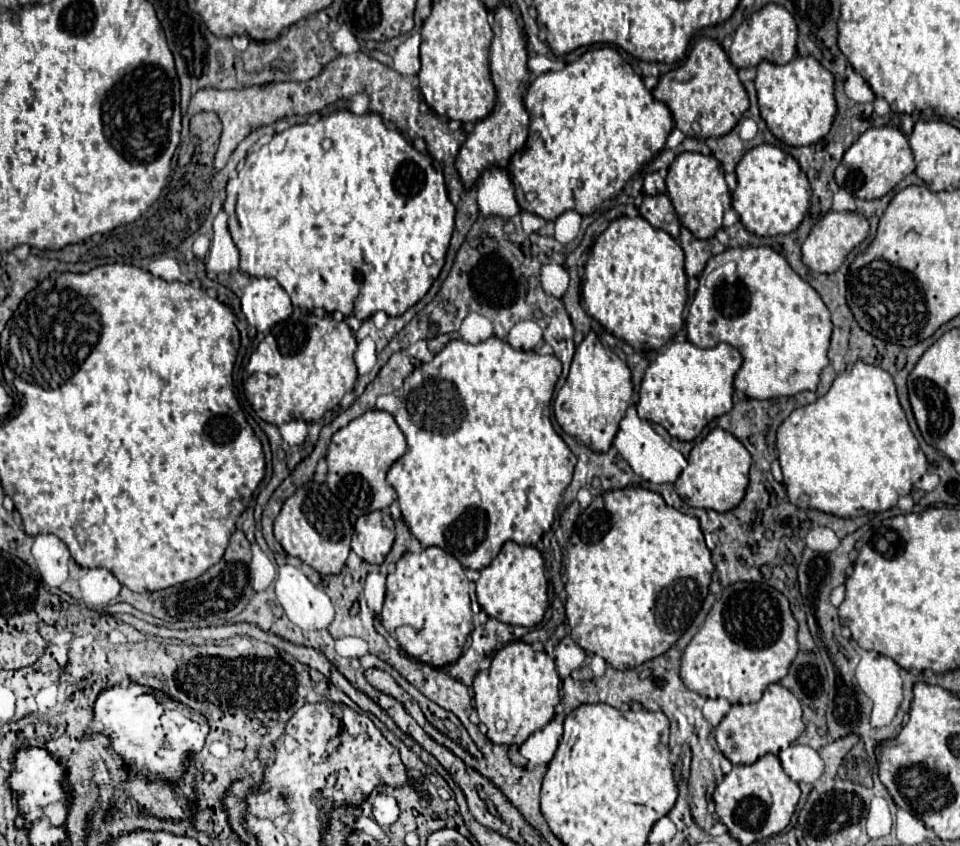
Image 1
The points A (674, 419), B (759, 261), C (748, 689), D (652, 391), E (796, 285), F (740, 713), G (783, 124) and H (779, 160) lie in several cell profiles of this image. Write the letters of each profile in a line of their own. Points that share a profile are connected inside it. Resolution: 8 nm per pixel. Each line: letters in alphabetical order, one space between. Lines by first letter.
A D
B E
C
F
G
H

